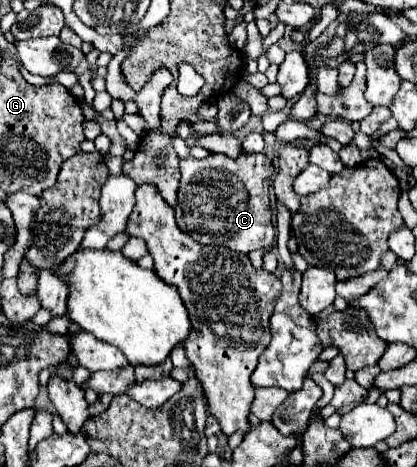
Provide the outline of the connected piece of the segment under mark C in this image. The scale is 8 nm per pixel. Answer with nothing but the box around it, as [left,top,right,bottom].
[176,154,276,254]

